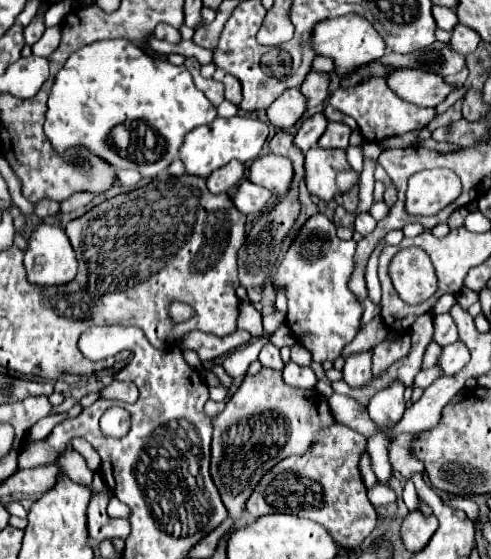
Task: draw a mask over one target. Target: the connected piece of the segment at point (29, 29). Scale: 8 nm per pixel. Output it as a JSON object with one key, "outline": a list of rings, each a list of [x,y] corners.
{"outline":[[[35,17],[35,19],[25,27],[25,31],[23,31],[23,35],[25,35],[25,43],[27,43],[27,45],[33,45],[35,41],[39,41],[41,35],[43,35],[43,31],[45,31],[43,19],[37,19],[37,17]]]}

